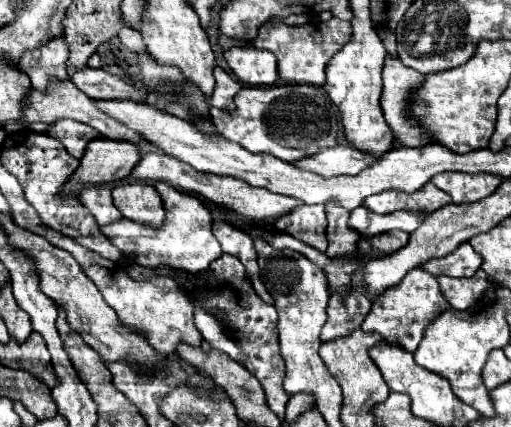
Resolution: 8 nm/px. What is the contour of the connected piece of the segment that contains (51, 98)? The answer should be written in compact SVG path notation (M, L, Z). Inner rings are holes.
M62 80L62 84L50 84L50 92L30 92L30 96L26 96L26 112L22 112L22 120L26 120L26 126L34 124L34 122L44 122L44 124L52 124L58 118L72 118L76 122L88 124L92 128L96 128L102 136L112 138L112 140L130 140L134 144L138 144L142 148L142 152L160 152L158 148L142 142L138 138L138 134L134 130L130 130L128 126L124 126L122 122L106 116L104 112L100 112L96 108L96 100L88 98L86 94L82 94L70 80Z

